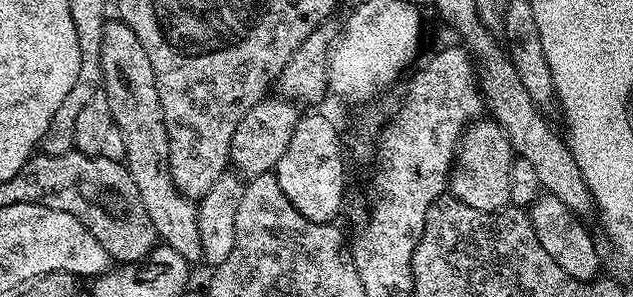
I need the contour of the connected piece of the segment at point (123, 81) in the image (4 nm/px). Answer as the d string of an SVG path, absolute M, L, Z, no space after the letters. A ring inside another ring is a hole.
M120 21L105 23L101 38L101 81L107 101L111 105L113 119L117 123L117 134L121 136L123 159L138 187L142 209L151 217L157 238L162 244L183 257L191 265L202 262L199 241L197 203L183 197L175 189L175 181L169 168L169 138L163 121L163 109L159 105L159 89L147 49L139 45L139 37Z

